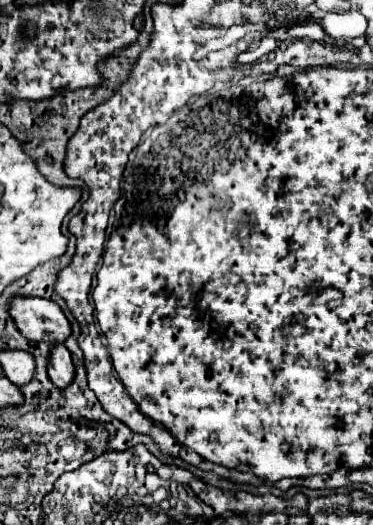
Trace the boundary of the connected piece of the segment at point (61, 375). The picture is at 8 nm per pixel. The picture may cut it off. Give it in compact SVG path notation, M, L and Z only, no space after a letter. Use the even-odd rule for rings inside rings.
M54 345L50 349L50 361L48 361L48 377L54 385L64 389L74 379L74 365L70 351L64 345Z

